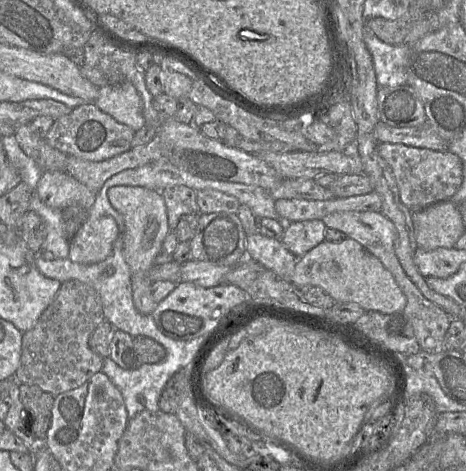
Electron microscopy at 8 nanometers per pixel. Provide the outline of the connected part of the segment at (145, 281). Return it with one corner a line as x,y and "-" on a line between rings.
115,186
108,190
108,199
124,218
123,256
130,268
134,305
140,313
151,315
157,303
152,297
149,271
155,265
155,259
161,253
163,241
170,231
163,196
144,187

